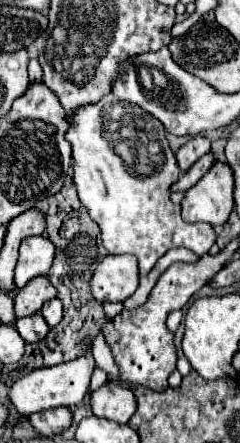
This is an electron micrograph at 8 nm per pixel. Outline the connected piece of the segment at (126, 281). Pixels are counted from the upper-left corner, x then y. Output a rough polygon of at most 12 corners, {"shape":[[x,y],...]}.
{"shape":[[107,255],[91,279],[99,303],[123,303],[137,287],[133,255]]}

